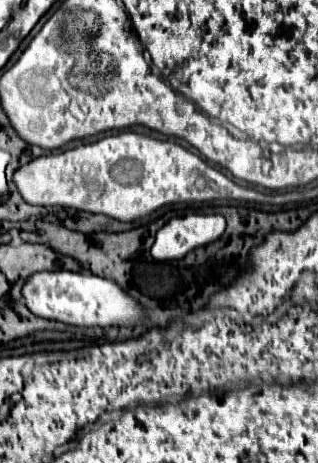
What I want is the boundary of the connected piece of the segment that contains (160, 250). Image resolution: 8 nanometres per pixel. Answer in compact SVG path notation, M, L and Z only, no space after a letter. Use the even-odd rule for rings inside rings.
M190 213L174 217L158 230L150 254L160 262L181 260L190 250L218 240L224 228L226 220L221 214Z

